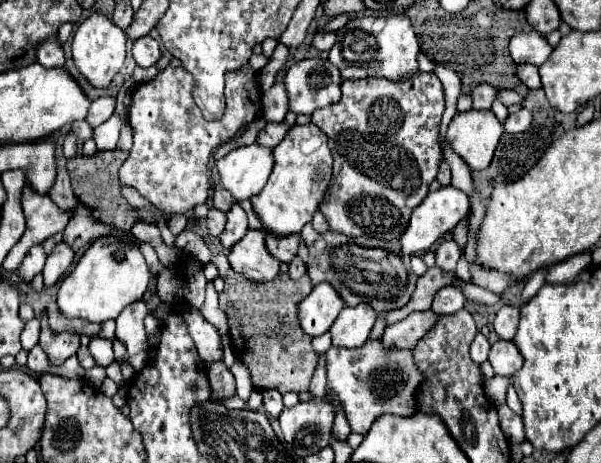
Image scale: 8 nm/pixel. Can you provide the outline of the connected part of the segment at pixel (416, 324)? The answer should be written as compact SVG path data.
M432 309L410 313L406 319L386 327L382 345L392 351L412 349L414 343L418 343L418 339L434 325L434 319L438 319L438 315Z

